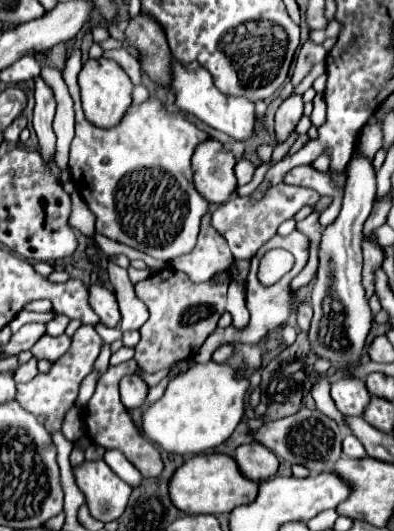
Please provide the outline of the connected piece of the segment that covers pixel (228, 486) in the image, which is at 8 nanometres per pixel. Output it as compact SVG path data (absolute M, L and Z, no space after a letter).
M199 454L187 460L171 478L171 500L185 514L229 514L231 508L239 508L239 504L249 504L255 500L255 492L259 488L259 480L251 482L251 478L239 472L237 462L227 454Z

